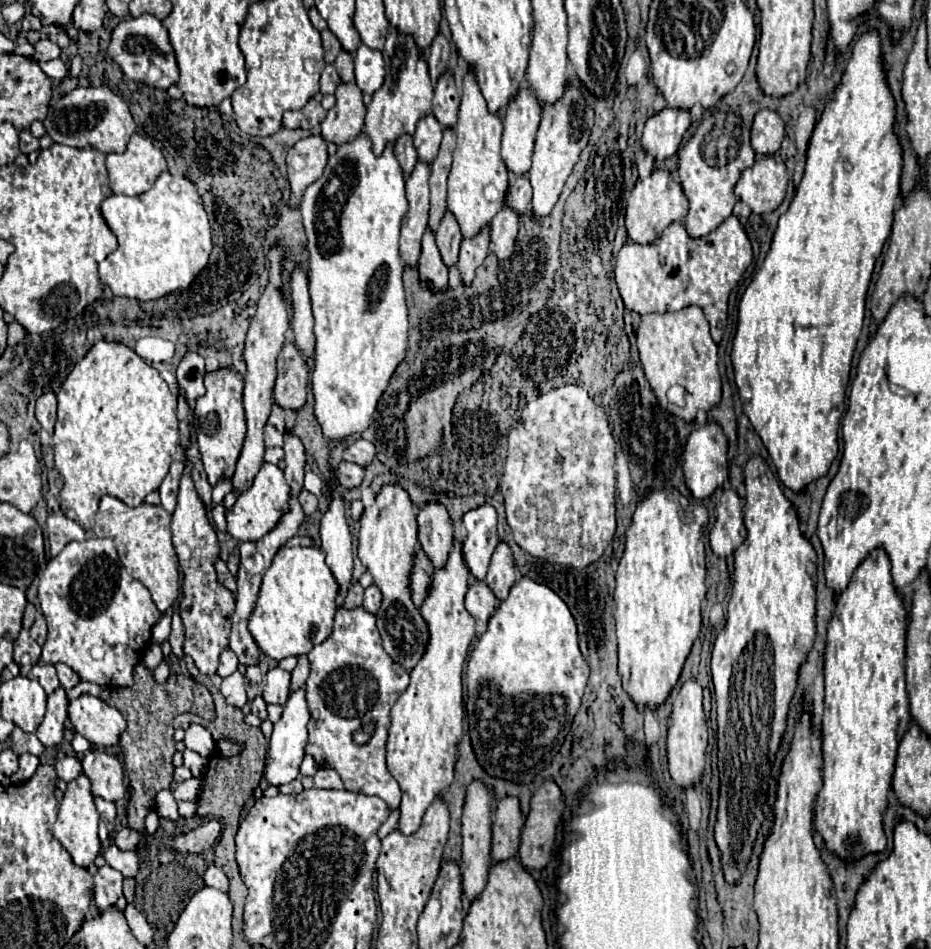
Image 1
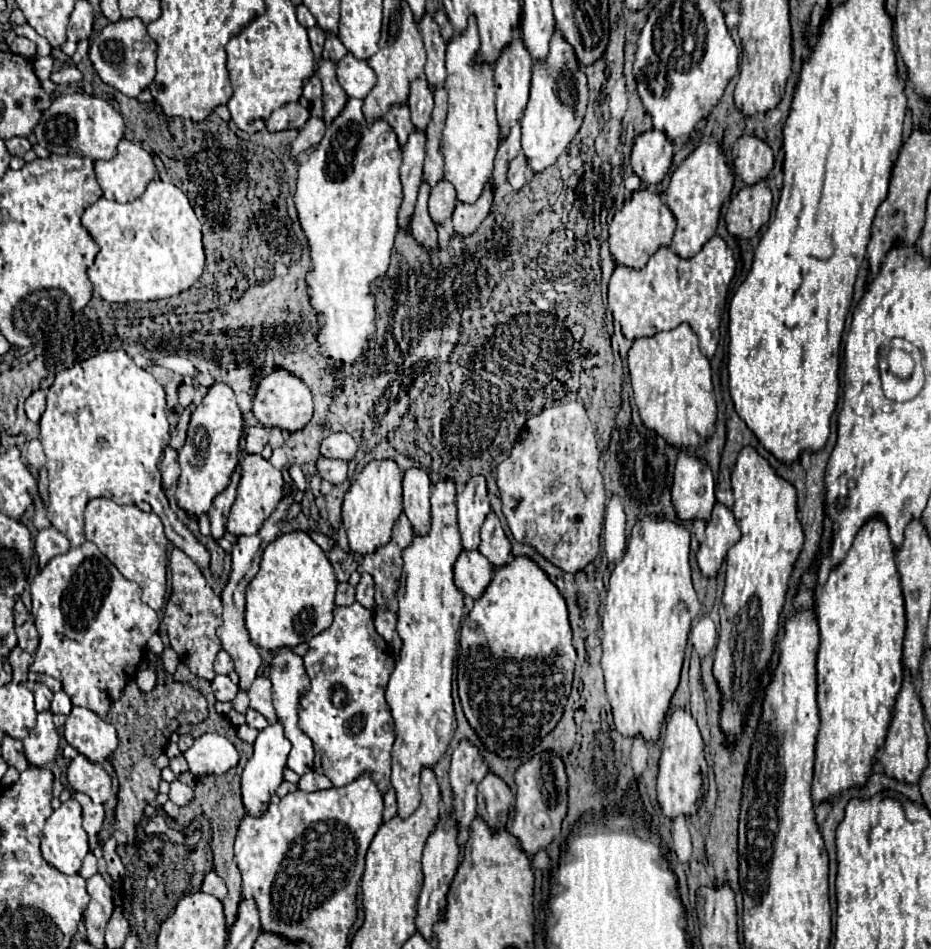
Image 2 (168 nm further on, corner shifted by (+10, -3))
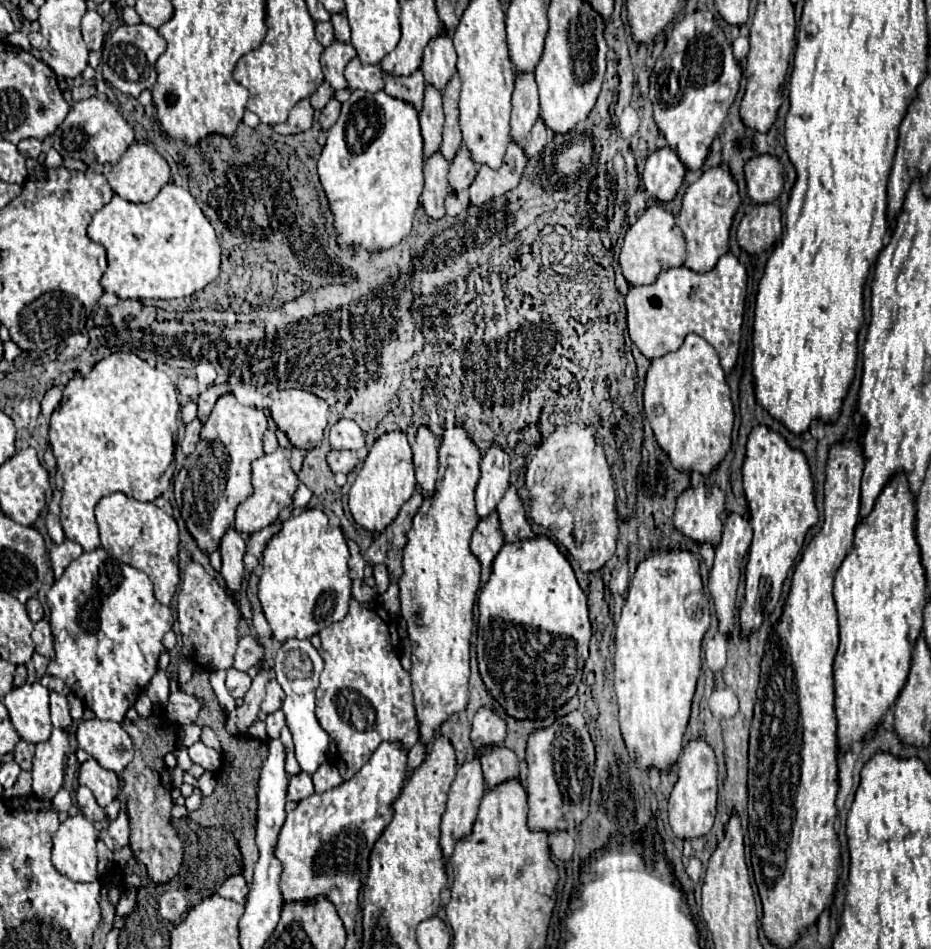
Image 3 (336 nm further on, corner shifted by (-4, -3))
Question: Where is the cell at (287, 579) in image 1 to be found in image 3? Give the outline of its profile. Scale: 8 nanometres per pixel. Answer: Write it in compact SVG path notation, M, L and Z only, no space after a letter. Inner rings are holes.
M304 509L302 515L290 517L284 521L284 527L278 535L274 535L264 551L264 575L258 583L258 599L262 603L262 611L272 627L272 635L276 641L284 643L290 637L310 639L320 629L338 623L348 613L350 595L350 575L348 575L348 547L342 535L342 529L332 529L328 525L328 517L320 509Z

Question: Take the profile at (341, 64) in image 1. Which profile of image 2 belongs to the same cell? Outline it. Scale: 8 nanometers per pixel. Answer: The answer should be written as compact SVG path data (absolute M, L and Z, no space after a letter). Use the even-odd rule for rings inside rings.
M328 33L326 43L324 43L324 53L322 53L322 57L332 59L332 61L340 61L346 53L348 53L348 51L346 51L346 47L342 45L342 41L340 41L336 35L330 35L330 33Z

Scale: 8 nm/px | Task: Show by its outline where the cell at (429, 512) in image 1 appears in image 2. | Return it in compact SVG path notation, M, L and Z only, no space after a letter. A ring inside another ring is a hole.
M418 467L404 471L404 513L414 533L426 535L430 527L430 477Z

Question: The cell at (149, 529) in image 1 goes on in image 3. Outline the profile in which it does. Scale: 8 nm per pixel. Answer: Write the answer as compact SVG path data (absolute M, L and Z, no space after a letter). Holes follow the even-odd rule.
M124 493L102 497L96 505L96 521L100 527L102 547L122 563L144 571L154 583L154 597L170 605L180 575L178 575L178 525L174 517L158 509L154 503L140 503Z

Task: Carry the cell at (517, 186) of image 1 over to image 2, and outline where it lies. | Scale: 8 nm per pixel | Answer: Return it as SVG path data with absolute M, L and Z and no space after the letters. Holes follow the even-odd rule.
M518 153L512 161L510 161L510 167L508 167L508 173L506 173L510 185L518 191L522 189L522 185L526 183L528 179L528 161L524 157L524 153Z

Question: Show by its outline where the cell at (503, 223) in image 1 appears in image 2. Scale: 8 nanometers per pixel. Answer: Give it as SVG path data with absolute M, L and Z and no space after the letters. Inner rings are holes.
M520 123L512 125L510 131L500 139L498 145L498 153L496 153L496 163L494 163L494 173L492 173L492 187L498 189L498 185L502 185L506 181L506 171L508 171L508 163L520 153Z

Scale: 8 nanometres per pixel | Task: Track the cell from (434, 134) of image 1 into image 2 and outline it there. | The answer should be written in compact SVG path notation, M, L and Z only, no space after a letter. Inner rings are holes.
M418 77L410 83L410 95L408 95L408 103L410 103L410 113L412 113L412 125L422 129L426 127L426 123L430 121L430 111L434 107L434 99L432 99L432 87L428 85L426 77Z

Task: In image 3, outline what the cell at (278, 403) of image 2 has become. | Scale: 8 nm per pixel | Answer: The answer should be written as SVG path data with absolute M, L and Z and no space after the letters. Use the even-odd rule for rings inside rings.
M276 389L270 393L272 405L270 405L270 415L276 423L278 429L282 429L290 443L294 447L302 447L302 449L312 449L318 447L322 441L322 431L328 423L328 403L324 399L320 399L318 395L312 395L310 391L302 391L302 389Z

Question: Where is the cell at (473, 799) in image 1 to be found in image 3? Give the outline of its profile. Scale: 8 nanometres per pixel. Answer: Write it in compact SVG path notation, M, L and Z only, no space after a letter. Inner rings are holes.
M478 709L478 713L474 715L474 723L472 723L472 747L474 747L474 757L480 759L480 755L476 755L476 751L480 751L480 747L488 747L488 743L504 743L506 737L506 723L502 717L498 717L496 713L492 713L490 709Z

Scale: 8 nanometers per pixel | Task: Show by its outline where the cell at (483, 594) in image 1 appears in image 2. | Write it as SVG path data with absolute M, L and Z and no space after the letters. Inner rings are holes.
M462 549L454 563L454 581L458 589L462 589L464 595L470 595L472 599L478 599L478 595L482 595L492 579L492 573L494 569L490 561L478 549Z

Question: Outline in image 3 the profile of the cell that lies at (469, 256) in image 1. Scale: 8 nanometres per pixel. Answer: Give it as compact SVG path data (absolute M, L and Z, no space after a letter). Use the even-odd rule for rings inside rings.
M510 143L504 155L504 163L498 171L492 171L490 167L480 167L474 183L468 189L470 205L482 207L484 203L502 197L506 191L514 189L522 179L524 167L526 167L526 155L522 147Z

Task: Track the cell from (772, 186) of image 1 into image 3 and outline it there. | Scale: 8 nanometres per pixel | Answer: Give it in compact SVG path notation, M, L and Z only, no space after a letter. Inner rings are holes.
M754 203L738 225L738 245L754 255L762 253L782 235L782 213L778 203Z

